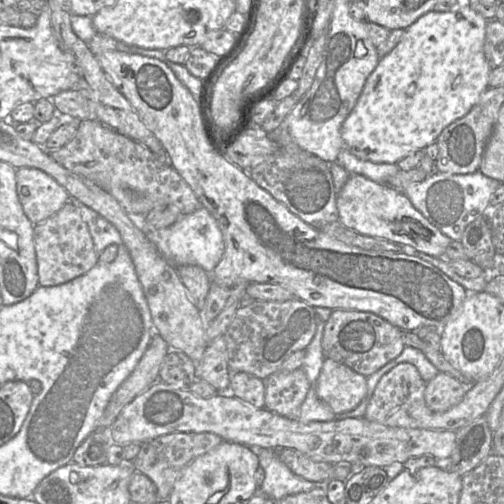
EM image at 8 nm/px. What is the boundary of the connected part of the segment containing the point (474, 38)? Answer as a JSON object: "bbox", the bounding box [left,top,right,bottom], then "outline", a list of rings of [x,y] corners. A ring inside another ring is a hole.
{"bbox":[341,4,492,163],"outline":[[[455,4],[452,10],[448,12],[431,10],[411,24],[405,30],[405,33],[394,49],[384,57],[380,58],[376,68],[367,78],[356,105],[344,121],[341,128],[341,136],[344,141],[345,149],[349,150],[354,156],[362,160],[374,163],[397,163],[409,154],[424,149],[435,142],[443,129],[455,120],[465,116],[479,101],[483,92],[489,88],[488,77],[492,67],[489,65],[484,55],[486,24],[487,20],[481,14],[471,9],[469,5],[458,6],[457,4]]]}

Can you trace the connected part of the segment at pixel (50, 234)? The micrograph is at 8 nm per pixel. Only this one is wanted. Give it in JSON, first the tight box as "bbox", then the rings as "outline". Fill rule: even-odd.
{"bbox":[33,201,99,287],"outline":[[[70,201],[48,219],[34,224],[33,240],[40,286],[50,287],[69,282],[87,273],[99,262],[88,226]]]}

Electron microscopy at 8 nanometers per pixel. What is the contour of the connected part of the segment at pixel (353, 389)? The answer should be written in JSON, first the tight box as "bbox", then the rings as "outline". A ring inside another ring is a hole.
{"bbox":[315,359,367,414],"outline":[[[325,359],[315,383],[318,397],[336,414],[355,409],[367,395],[367,377],[350,367]]]}

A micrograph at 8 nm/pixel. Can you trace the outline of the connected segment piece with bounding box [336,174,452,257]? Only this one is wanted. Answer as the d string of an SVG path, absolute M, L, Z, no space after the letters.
M351 174L336 200L339 221L363 235L405 244L433 257L444 255L452 239L444 235L418 211L399 189L386 183Z

